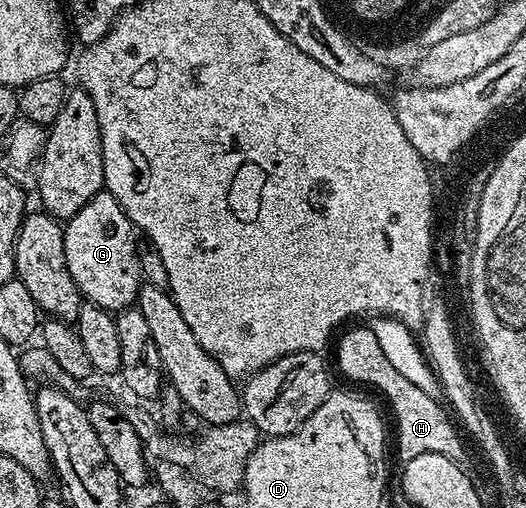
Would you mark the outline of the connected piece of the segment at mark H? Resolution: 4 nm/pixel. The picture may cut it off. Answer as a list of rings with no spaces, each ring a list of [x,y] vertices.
[[[367,325],[356,326],[341,336],[340,343],[336,346],[336,366],[350,381],[373,386],[392,405],[392,414],[396,417],[396,450],[401,454],[401,459],[422,456],[426,452],[438,452],[455,462],[465,461],[461,431],[450,417],[449,411],[441,403],[430,400],[426,392],[420,391],[396,371],[394,364],[390,364],[390,359],[383,354],[374,332]]]

